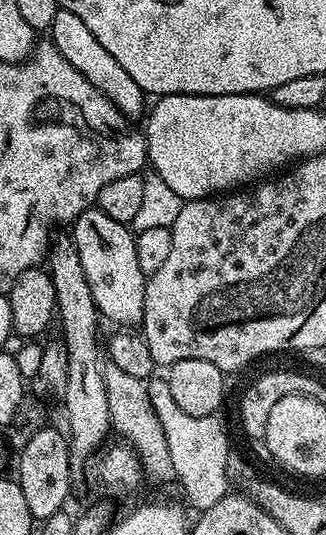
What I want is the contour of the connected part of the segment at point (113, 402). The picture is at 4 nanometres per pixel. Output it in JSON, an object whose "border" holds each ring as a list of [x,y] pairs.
{"border":[[[111,362],[104,366],[104,385],[108,395],[108,405],[112,415],[112,428],[125,436],[127,443],[138,453],[142,468],[156,480],[172,480],[176,475],[170,462],[170,450],[166,446],[166,434],[162,430],[162,422],[158,422],[158,414],[154,414],[154,406],[150,402],[148,385],[131,374],[126,374]]]}

